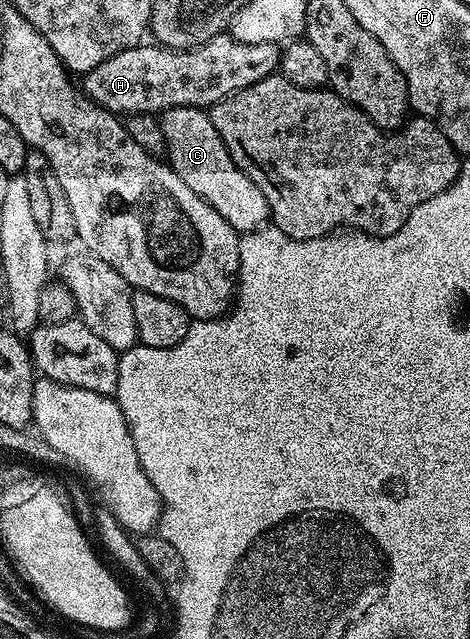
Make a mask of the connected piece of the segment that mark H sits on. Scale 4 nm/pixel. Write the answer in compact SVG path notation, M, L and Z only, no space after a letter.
M227 32L220 33L214 39L202 43L193 49L166 49L159 43L141 43L133 49L118 51L106 63L98 63L90 72L83 74L82 92L105 109L108 113L129 115L135 113L163 114L165 109L174 107L194 107L204 109L216 104L239 89L250 87L262 79L273 76L280 68L281 46L277 43L242 43Z

